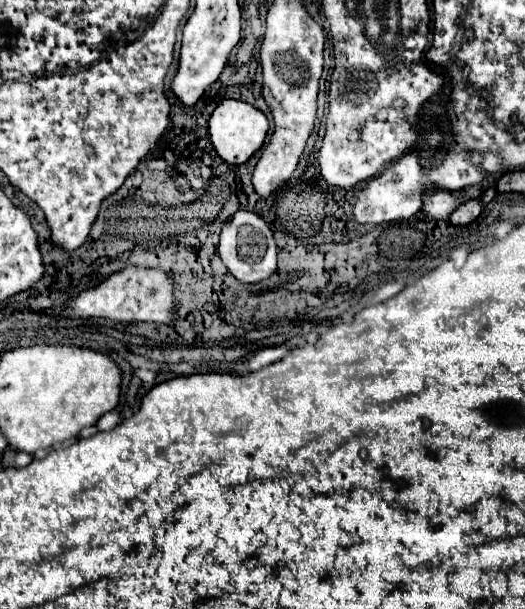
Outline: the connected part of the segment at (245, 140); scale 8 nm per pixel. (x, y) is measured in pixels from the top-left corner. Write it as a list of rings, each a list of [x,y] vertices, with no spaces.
[[[225,99],[223,103],[219,103],[207,123],[207,133],[217,155],[229,165],[245,163],[263,145],[267,129],[269,129],[267,117],[253,105],[239,99]]]

